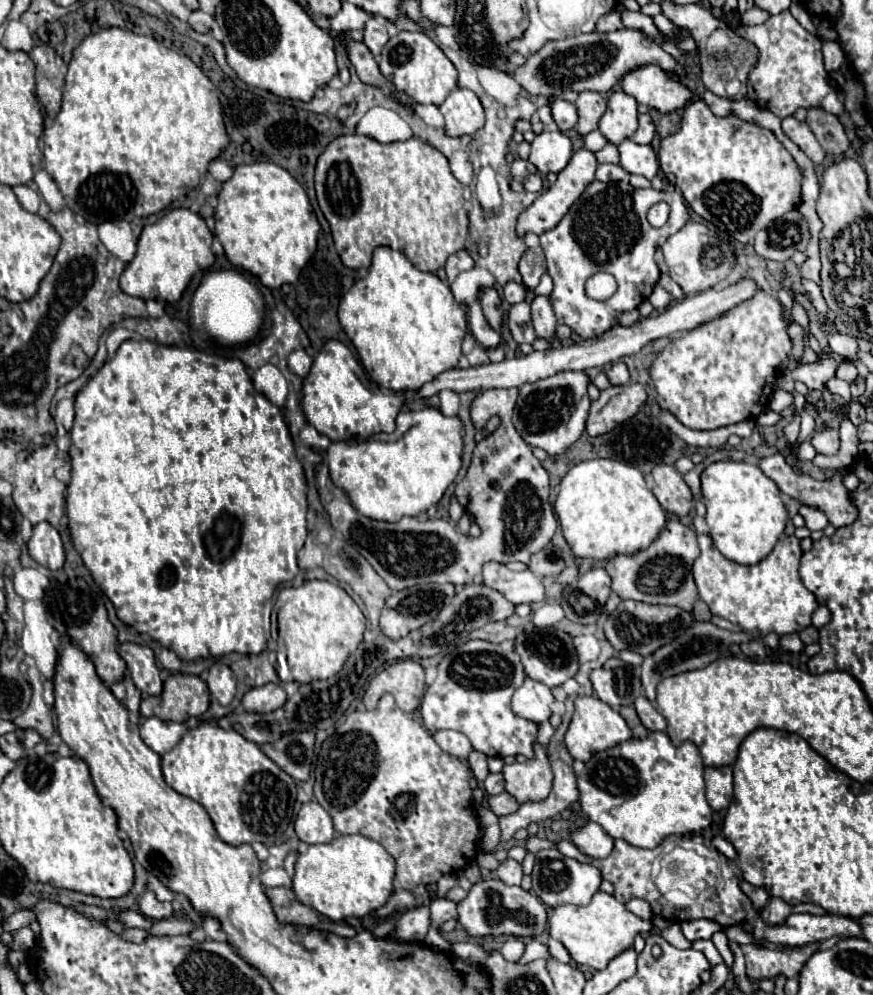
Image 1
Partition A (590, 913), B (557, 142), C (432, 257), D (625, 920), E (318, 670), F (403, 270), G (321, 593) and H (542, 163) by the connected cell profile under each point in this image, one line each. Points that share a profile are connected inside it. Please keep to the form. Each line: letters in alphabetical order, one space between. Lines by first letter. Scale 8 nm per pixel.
A D
B H
C
E G
F

